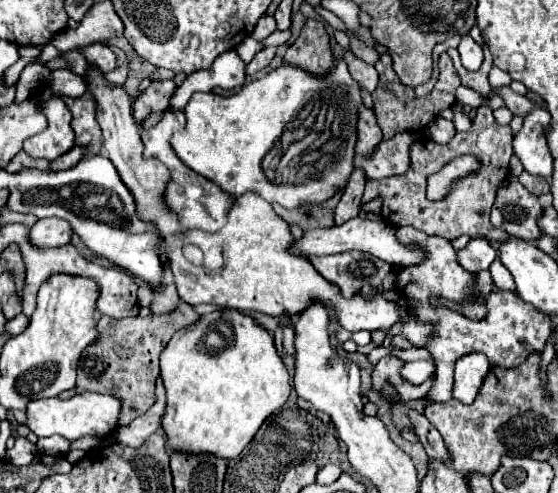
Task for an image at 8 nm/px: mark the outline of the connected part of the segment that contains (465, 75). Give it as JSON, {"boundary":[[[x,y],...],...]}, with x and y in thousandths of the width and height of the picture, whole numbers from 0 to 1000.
{"boundary":[[[866,93],[866,105],[869,105],[869,122],[866,122],[862,142],[855,142],[855,146],[841,146],[841,142],[833,142],[833,138],[826,134],[823,105],[819,105],[815,97],[805,97],[805,101],[801,101],[801,110],[808,114],[812,134],[815,134],[815,142],[819,142],[823,158],[826,158],[826,170],[837,174],[837,178],[848,178],[851,187],[858,187],[866,199],[876,203],[876,199],[880,199],[880,183],[876,183],[873,154],[876,154],[876,142],[880,142],[880,134],[884,134],[884,114],[880,114],[880,105],[876,105],[873,93]]]}

